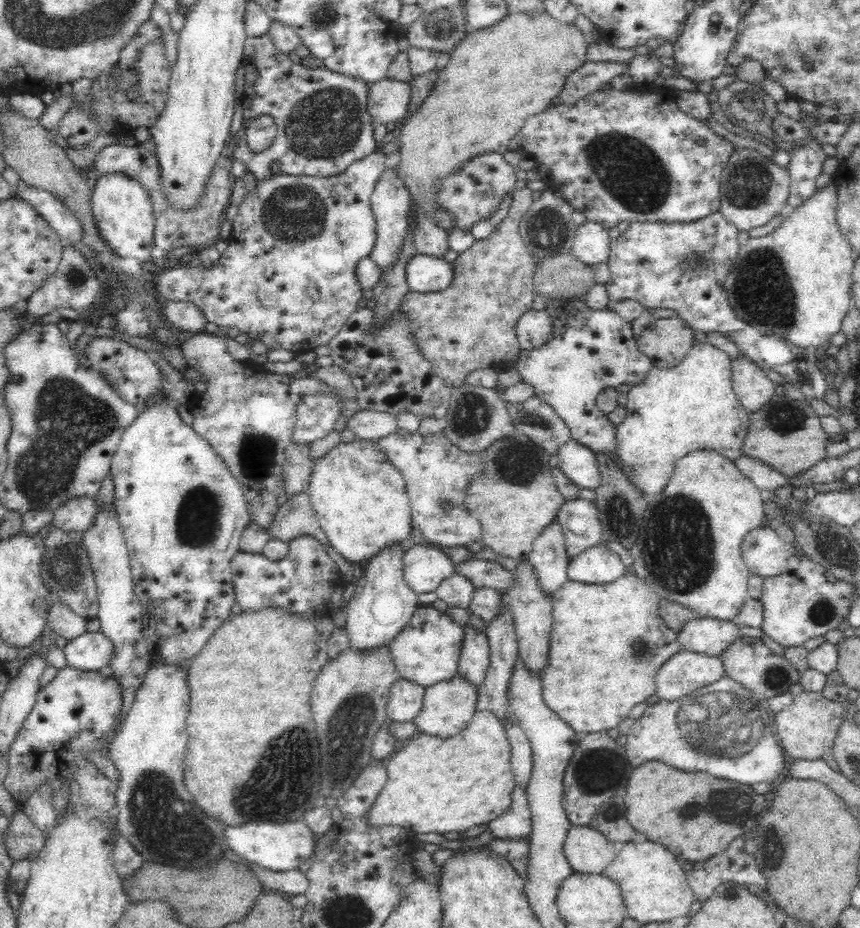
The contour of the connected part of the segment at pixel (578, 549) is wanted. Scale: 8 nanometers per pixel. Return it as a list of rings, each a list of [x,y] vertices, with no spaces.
[[[580,498],[564,501],[556,517],[562,525],[569,559],[604,541],[598,509],[592,501]]]

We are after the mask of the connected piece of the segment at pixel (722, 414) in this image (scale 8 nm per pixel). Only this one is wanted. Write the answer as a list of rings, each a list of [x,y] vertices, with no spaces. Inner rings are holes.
[[[695,342],[692,348],[686,353],[682,362],[679,362],[672,368],[658,368],[653,366],[648,376],[646,376],[642,382],[638,382],[637,385],[632,386],[627,394],[628,403],[625,406],[626,417],[622,423],[616,426],[616,450],[615,454],[612,456],[612,460],[618,464],[622,473],[624,473],[628,481],[630,481],[630,484],[634,485],[634,488],[638,489],[638,492],[642,493],[642,496],[652,500],[650,494],[662,492],[672,476],[676,462],[685,458],[690,453],[698,450],[714,450],[730,461],[735,461],[736,458],[740,458],[740,456],[743,455],[742,444],[744,443],[748,431],[748,424],[750,424],[749,413],[739,404],[733,392],[732,381],[730,381],[730,357],[726,355],[724,351],[718,349],[716,345],[712,345],[708,342]]]

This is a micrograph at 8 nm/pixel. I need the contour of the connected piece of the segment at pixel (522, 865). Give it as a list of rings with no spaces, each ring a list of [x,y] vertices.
[[[530,836],[528,838],[492,838],[485,846],[490,851],[496,851],[498,856],[506,859],[519,878],[526,882],[528,878],[529,858],[530,858]]]

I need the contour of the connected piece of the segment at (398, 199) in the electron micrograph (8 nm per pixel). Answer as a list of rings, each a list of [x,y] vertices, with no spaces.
[[[386,168],[376,182],[374,194],[371,197],[371,209],[376,221],[376,238],[374,248],[370,250],[368,257],[381,270],[380,276],[398,260],[409,228],[410,201],[408,190],[406,185],[402,184],[402,179],[396,175],[394,169]]]

